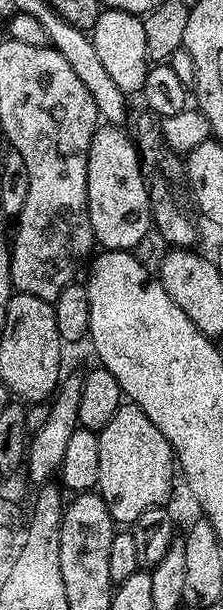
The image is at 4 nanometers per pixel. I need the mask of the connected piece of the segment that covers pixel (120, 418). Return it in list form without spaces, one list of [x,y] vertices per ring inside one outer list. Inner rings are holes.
[[[121,404],[119,411],[106,423],[106,427],[99,430],[98,437],[98,477],[95,488],[106,503],[113,522],[128,527],[137,521],[142,511],[150,511],[165,504],[164,500],[172,493],[172,469],[174,473],[174,454],[172,444],[146,419],[146,415],[137,405]]]

